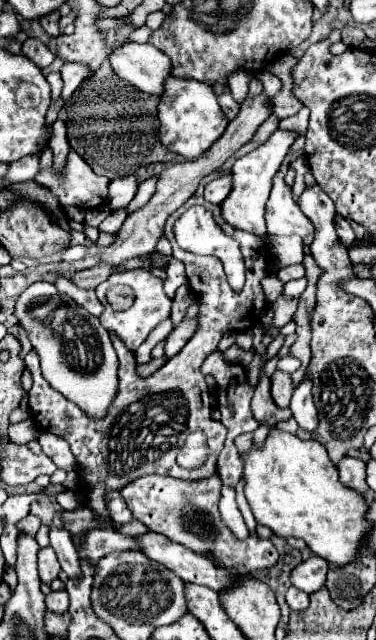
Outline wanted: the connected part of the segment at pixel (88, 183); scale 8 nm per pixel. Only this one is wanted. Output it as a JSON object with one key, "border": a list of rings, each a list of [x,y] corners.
{"border":[[[74,149],[68,151],[60,171],[54,167],[40,169],[34,181],[52,189],[64,207],[72,205],[78,209],[96,209],[104,205],[110,183],[106,177],[98,177]]]}

